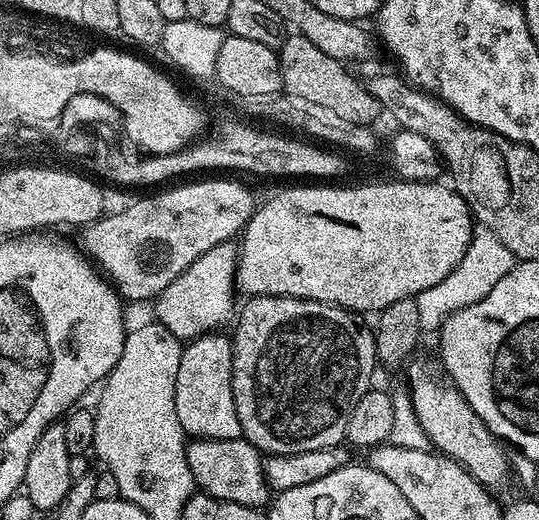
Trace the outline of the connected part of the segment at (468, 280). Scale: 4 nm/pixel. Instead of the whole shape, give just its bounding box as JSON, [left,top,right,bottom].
[415,228,517,331]

